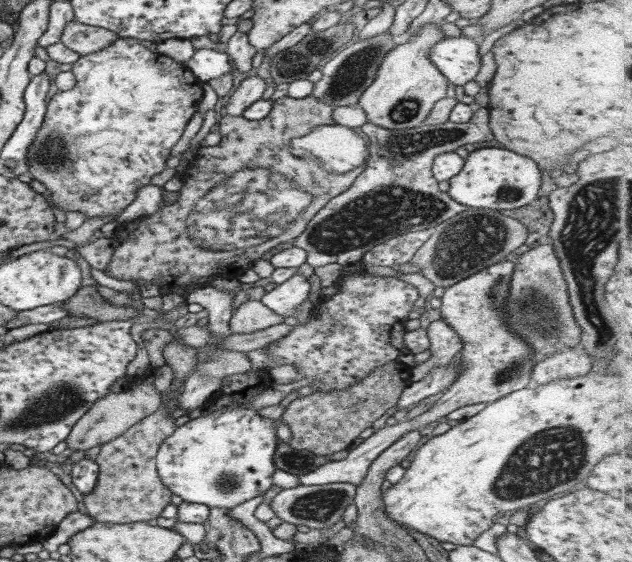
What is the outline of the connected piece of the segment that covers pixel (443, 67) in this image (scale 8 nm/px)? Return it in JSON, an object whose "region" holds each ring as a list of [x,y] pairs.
{"region":[[[462,35],[443,37],[431,45],[426,56],[447,81],[454,86],[463,86],[476,76],[480,68],[477,46],[477,40]]]}

